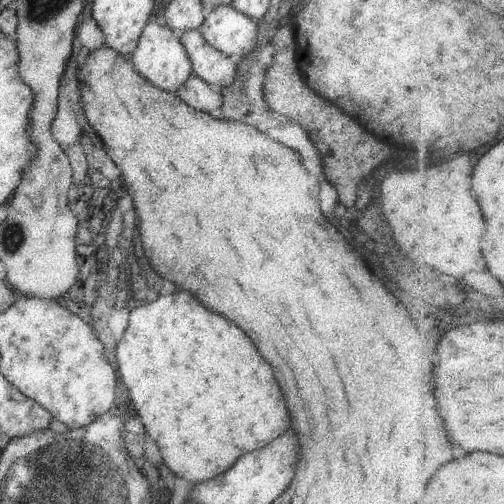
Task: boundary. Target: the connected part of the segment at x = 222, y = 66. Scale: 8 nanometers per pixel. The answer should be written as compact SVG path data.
M197 29L188 30L179 38L191 63L192 74L218 90L229 86L237 74L235 59L213 50Z

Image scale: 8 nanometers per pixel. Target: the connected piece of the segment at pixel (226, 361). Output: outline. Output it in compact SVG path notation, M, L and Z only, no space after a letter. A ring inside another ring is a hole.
M183 290L167 294L167 296L157 296L153 302L147 302L143 306L133 308L128 316L129 324L127 324L125 332L116 343L117 370L119 370L125 386L129 388L136 413L139 412L141 418L143 418L144 432L147 432L147 436L151 436L151 439L157 442L159 452L161 452L160 456L163 456L161 459L167 468L175 474L175 477L185 478L185 480L195 482L195 484L203 482L203 480L209 480L209 478L225 472L242 454L261 448L264 444L281 436L291 426L283 394L281 394L281 390L279 390L279 386L273 378L273 372L271 372L269 364L259 356L259 352L255 350L255 346L251 344L251 340L245 336L245 332L241 328L237 328L229 320L223 320L223 316L203 308L195 296L191 296L189 292L183 292Z

